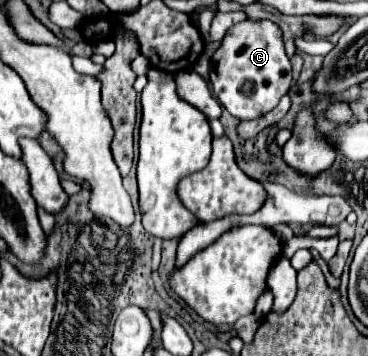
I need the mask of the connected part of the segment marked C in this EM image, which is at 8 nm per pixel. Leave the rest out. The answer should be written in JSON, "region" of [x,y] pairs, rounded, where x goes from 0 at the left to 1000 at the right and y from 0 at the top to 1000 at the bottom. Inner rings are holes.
{"region":[[[655,59],[633,70],[573,166],[568,228],[595,289],[649,340],[682,340],[747,306],[791,244],[791,177],[747,70],[731,59]]]}

